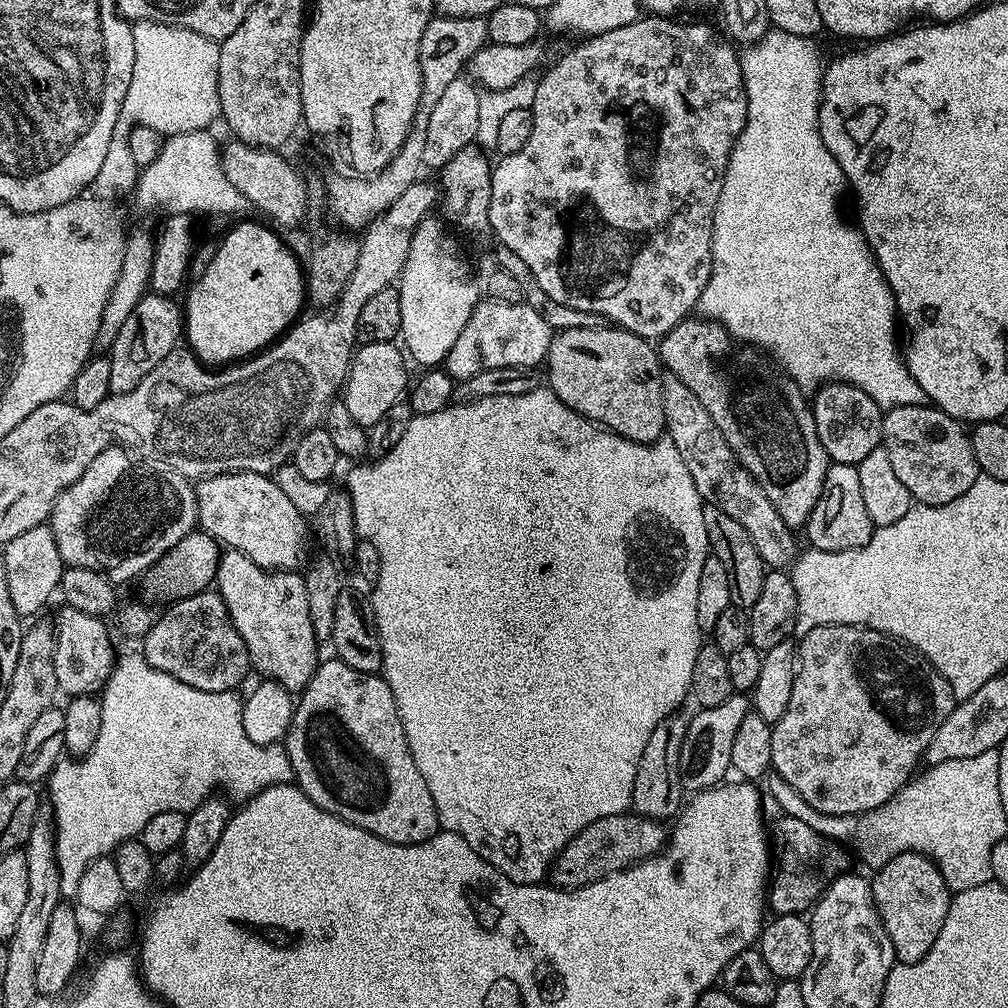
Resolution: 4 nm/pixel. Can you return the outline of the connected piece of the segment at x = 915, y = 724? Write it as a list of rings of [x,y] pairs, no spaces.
[[[827,624],[814,626],[814,630],[803,633],[799,639],[794,690],[790,690],[790,706],[786,706],[786,714],[782,714],[782,718],[778,718],[778,722],[772,725],[771,771],[790,786],[794,786],[794,790],[798,790],[798,794],[802,794],[802,798],[806,798],[806,802],[810,802],[814,810],[822,810],[822,814],[858,816],[862,812],[874,810],[891,800],[909,780],[913,779],[917,771],[916,763],[925,759],[930,742],[938,734],[938,726],[942,726],[942,722],[950,718],[953,708],[956,707],[958,703],[956,695],[950,690],[946,678],[942,678],[936,667],[924,659],[915,648],[909,648],[907,644],[881,632],[875,632],[872,628],[861,628],[858,624]]]

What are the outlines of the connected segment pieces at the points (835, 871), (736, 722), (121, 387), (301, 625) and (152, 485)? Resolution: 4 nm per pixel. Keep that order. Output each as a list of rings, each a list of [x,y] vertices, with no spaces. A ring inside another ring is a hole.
[[[780,814],[777,815],[777,820],[770,824],[770,840],[774,845],[774,875],[770,880],[770,887],[766,892],[766,904],[775,915],[778,916],[794,916],[797,914],[811,913],[816,901],[825,890],[826,879],[835,878],[841,874],[847,873],[848,856],[846,853],[841,852],[841,847],[835,846],[833,841],[820,836],[818,830],[810,830],[810,826],[805,826],[800,819],[790,818],[789,816]]]
[[[734,694],[726,702],[722,702],[722,706],[700,708],[697,716],[693,715],[689,719],[686,742],[682,742],[680,747],[680,787],[685,793],[695,794],[705,792],[707,788],[715,788],[727,777],[724,775],[729,775],[734,734],[738,734],[738,726],[742,726],[742,718],[746,718],[749,710],[749,697]]]
[[[146,294],[130,310],[130,318],[122,322],[122,330],[114,338],[107,353],[110,362],[110,393],[117,396],[126,394],[150,374],[170,354],[172,349],[177,347],[179,338],[182,336],[182,308],[175,304],[172,296],[162,296],[159,294]]]
[[[225,551],[220,557],[220,565],[214,581],[220,597],[226,602],[226,610],[238,630],[242,634],[242,642],[246,642],[248,663],[261,673],[261,677],[281,684],[287,692],[299,694],[308,687],[310,678],[316,672],[316,631],[310,622],[310,602],[306,602],[306,582],[303,575],[296,570],[269,570],[260,568],[246,554]]]
[[[113,446],[102,450],[86,474],[78,478],[56,500],[52,507],[50,527],[58,554],[62,554],[65,565],[70,568],[94,570],[113,582],[132,580],[136,575],[147,573],[182,538],[194,531],[198,524],[196,514],[196,489],[193,481],[172,468],[147,464],[147,459],[137,458],[127,447]]]

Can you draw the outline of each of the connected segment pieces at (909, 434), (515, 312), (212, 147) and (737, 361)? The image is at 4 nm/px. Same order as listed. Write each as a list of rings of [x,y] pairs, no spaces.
[[[927,403],[918,406],[898,406],[884,412],[884,438],[882,446],[890,454],[894,474],[898,474],[902,486],[910,490],[918,504],[945,504],[954,502],[981,475],[976,465],[972,437],[965,425],[940,408]]]
[[[491,298],[481,299],[466,330],[458,334],[458,342],[450,350],[446,361],[446,371],[453,381],[469,380],[482,370],[494,370],[498,366],[526,366],[535,368],[548,359],[548,347],[552,341],[554,329],[547,324],[529,304],[511,304]]]
[[[211,131],[183,132],[177,136],[169,136],[163,141],[161,152],[142,168],[136,181],[134,197],[136,204],[144,212],[221,212],[228,216],[231,212],[240,212],[249,207],[247,198],[230,182],[224,172],[222,148],[211,136]]]
[[[683,320],[659,341],[658,355],[671,375],[686,382],[686,386],[694,390],[694,398],[698,398],[698,402],[706,406],[710,418],[714,418],[714,426],[722,430],[722,438],[726,438],[730,450],[734,450],[736,461],[758,482],[766,498],[770,498],[770,506],[778,510],[782,522],[786,522],[790,529],[803,529],[822,494],[830,461],[818,438],[812,409],[800,385],[774,366],[773,361],[761,349],[735,340],[714,320]]]

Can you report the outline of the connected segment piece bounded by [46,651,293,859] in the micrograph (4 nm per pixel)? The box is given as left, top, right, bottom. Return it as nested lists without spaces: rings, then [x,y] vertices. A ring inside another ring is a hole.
[[[139,651],[121,655],[99,697],[102,730],[98,730],[98,742],[94,742],[90,754],[82,759],[61,758],[46,781],[56,826],[56,856],[93,856],[94,859],[108,856],[125,839],[124,828],[141,827],[146,816],[144,804],[148,804],[149,813],[187,814],[217,790],[223,790],[233,801],[247,802],[264,788],[289,783],[293,775],[287,747],[255,744],[246,736],[242,730],[244,702],[236,695],[235,691],[194,690],[194,686],[186,686],[186,682],[154,670]]]

